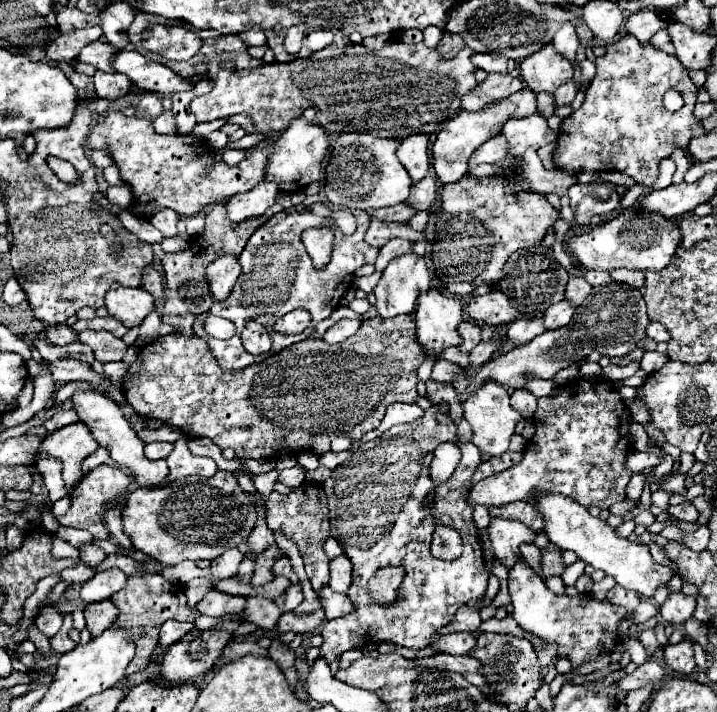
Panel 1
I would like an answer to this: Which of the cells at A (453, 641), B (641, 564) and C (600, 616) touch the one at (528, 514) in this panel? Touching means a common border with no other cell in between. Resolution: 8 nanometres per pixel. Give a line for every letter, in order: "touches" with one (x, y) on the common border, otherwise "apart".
A: apart
B: touches (542, 516)
C: apart

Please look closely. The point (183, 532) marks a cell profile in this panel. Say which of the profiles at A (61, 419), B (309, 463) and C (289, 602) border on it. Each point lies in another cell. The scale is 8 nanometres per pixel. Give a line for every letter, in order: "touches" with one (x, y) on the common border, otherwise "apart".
A: apart
B: apart
C: apart

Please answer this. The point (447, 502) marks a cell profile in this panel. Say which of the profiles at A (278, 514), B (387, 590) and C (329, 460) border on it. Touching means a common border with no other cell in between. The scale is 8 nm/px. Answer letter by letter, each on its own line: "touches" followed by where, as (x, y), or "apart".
A: touches (328, 508)
B: touches (397, 591)
C: touches (344, 460)

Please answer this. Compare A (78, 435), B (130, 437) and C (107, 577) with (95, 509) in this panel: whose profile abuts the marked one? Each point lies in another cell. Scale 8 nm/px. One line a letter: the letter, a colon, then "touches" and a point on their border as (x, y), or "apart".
A: touches (76, 483)
B: touches (125, 469)
C: apart

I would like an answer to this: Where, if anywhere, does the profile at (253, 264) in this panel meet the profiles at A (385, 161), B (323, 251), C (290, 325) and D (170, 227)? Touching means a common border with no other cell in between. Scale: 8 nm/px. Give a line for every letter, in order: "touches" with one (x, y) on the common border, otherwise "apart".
A: touches (361, 209)
B: touches (308, 253)
C: touches (308, 313)
D: apart

